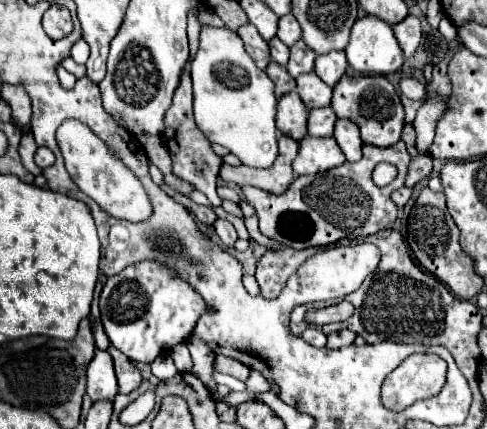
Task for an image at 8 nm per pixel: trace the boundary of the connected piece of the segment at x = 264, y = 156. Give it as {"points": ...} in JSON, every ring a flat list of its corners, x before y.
{"points":[[202,27,200,31,200,49,192,61,192,85,194,85,194,117,198,129,210,143,218,143,234,153,244,165,266,169,278,156,277,138,279,136,274,117,276,117,277,99,274,97,274,83,270,77,256,67,250,55,244,49,238,33,222,27]]}

